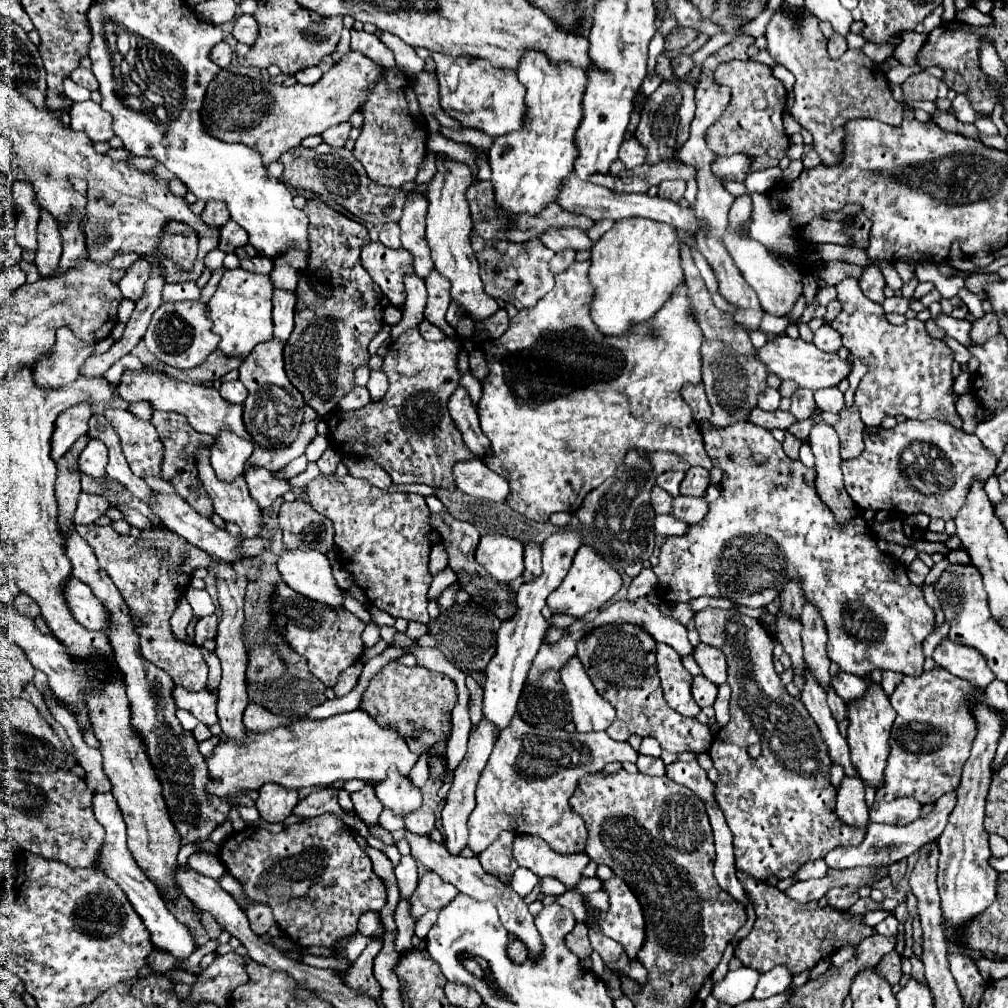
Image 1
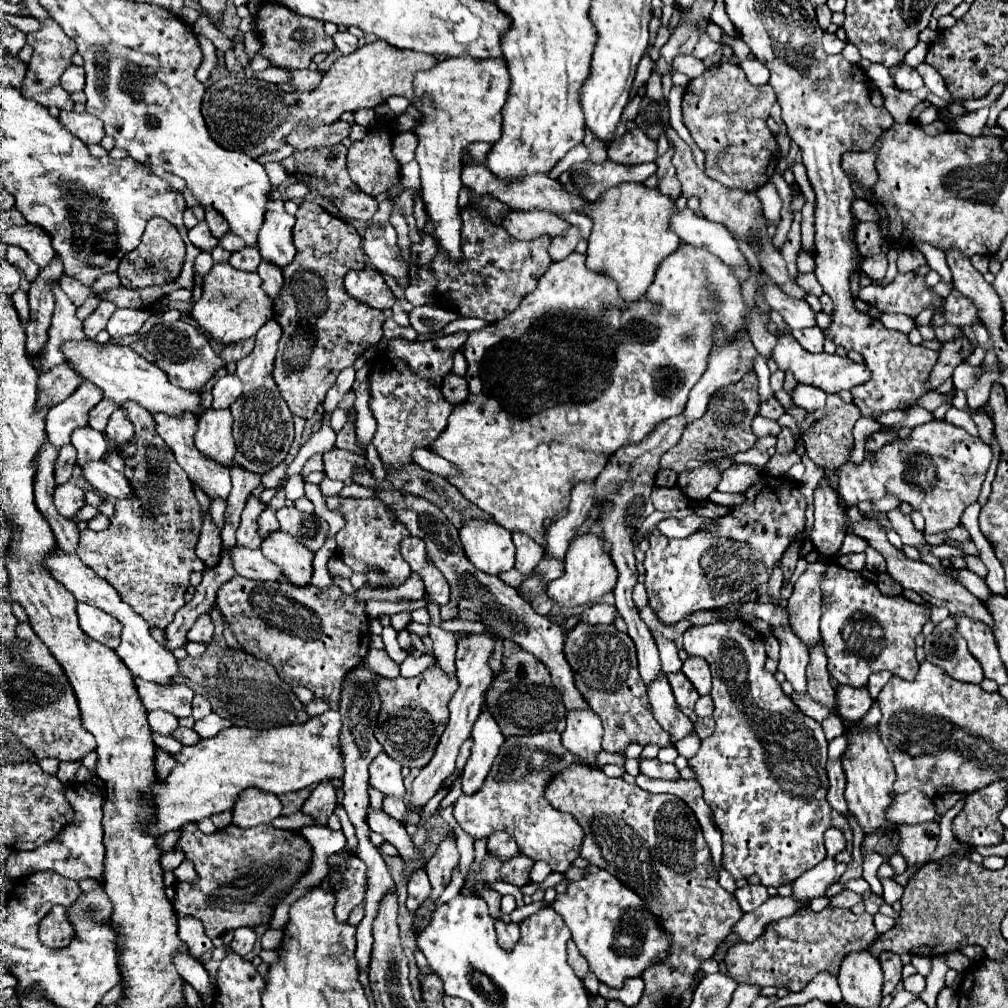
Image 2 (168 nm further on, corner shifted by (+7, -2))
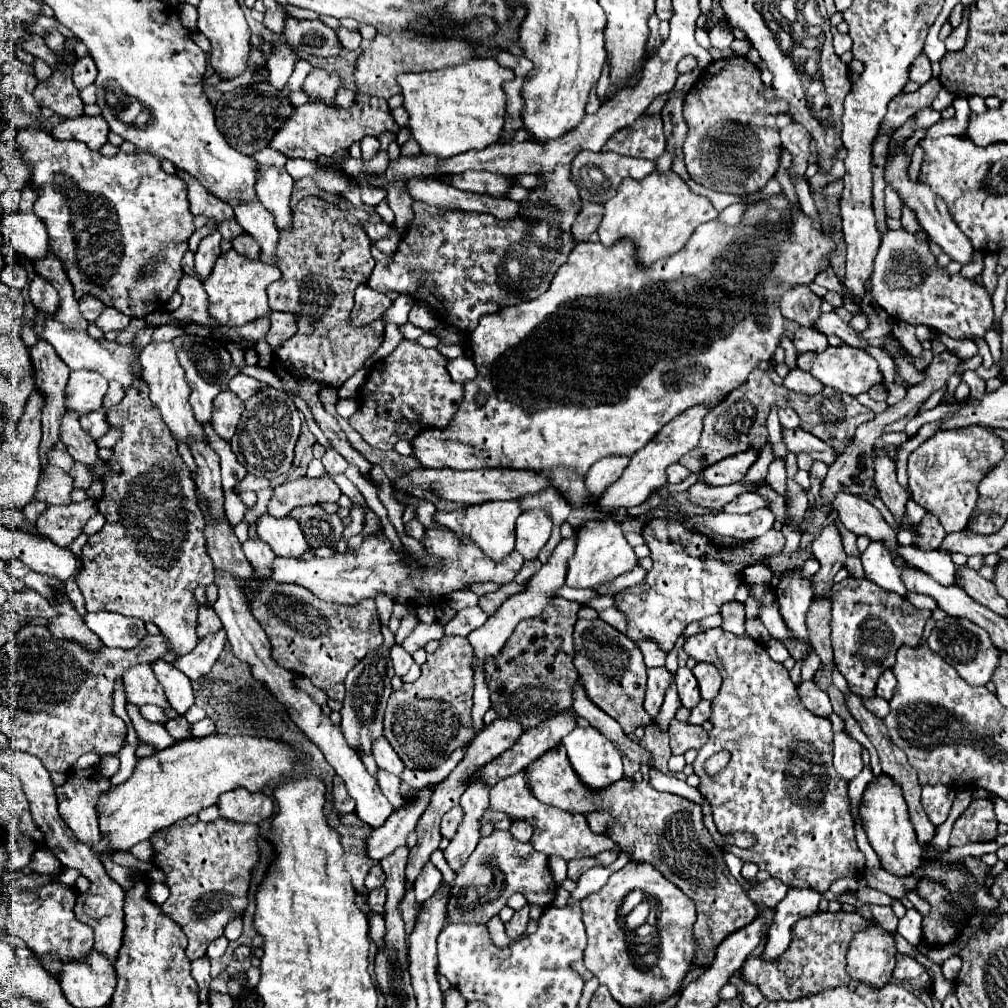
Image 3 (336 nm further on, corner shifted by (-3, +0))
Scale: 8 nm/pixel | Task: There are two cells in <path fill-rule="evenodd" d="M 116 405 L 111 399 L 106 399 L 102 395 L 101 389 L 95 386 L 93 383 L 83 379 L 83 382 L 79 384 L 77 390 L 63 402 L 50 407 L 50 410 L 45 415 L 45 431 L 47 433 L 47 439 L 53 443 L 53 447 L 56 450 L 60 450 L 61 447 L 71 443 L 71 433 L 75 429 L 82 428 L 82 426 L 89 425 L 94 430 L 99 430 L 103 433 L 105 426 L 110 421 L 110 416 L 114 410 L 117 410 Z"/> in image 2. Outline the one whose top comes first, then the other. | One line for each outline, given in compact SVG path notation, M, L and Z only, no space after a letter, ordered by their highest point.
M83 379L77 390L45 415L47 439L56 450L71 443L71 433L88 425L89 411L104 397L101 389Z
M103 397L97 406L94 406L93 409L89 411L88 425L94 428L94 430L99 430L99 432L103 433L105 426L107 426L108 421L110 421L110 416L114 410L117 410L117 407L111 399Z

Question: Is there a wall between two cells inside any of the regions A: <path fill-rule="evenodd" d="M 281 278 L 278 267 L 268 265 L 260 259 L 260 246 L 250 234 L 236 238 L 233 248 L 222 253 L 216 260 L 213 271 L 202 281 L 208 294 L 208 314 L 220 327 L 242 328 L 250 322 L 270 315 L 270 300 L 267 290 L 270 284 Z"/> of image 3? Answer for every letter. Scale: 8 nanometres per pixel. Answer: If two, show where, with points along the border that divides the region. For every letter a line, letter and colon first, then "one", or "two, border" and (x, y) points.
A: two, border (232, 249), (245, 257), (259, 259)

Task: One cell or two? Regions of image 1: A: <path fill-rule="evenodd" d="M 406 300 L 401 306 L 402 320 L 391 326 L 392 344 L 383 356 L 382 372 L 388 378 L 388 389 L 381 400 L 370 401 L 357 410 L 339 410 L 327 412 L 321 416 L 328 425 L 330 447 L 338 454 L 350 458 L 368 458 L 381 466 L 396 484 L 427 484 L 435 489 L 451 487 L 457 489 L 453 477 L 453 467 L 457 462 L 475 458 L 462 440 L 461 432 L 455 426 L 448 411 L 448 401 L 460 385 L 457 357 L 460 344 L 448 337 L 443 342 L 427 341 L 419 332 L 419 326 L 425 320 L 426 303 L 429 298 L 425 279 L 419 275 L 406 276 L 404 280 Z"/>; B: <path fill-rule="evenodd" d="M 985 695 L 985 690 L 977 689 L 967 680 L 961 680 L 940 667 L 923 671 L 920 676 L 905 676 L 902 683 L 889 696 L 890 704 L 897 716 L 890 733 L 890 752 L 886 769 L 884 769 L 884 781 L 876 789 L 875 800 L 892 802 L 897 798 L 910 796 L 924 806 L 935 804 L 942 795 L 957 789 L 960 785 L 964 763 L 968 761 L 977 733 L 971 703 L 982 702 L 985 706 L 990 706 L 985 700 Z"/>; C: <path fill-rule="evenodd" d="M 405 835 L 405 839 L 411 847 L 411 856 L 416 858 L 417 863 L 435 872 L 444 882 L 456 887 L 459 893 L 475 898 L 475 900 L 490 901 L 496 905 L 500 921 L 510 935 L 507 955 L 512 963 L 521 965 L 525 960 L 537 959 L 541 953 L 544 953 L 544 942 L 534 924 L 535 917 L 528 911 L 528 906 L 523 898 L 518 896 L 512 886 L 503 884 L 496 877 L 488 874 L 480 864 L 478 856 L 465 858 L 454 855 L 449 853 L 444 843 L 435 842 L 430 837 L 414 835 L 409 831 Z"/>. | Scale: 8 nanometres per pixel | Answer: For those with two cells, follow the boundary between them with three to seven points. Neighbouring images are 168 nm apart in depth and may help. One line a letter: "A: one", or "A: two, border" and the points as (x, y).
A: two, border (418, 329), (415, 327), (407, 329), (392, 341)
B: one
C: two, border (510, 937), (514, 936), (525, 946), (529, 958)

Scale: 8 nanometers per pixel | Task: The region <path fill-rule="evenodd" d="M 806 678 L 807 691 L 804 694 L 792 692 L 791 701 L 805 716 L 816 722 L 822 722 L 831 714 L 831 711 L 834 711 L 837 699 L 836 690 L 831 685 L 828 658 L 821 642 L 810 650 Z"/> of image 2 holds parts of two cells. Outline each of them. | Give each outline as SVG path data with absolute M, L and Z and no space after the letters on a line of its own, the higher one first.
M820 642L810 650L810 659L806 669L807 694L819 705L834 711L836 690L831 685L831 675L828 671L828 658L823 644Z
M794 691L792 693L793 694L790 695L791 701L797 706L797 708L799 708L799 711L805 714L805 716L808 716L808 718L811 718L816 722L822 722L827 716L829 716L829 714L831 714L829 708L819 705L819 703L813 700L813 698L809 697L807 692L804 692L804 694L798 694Z

